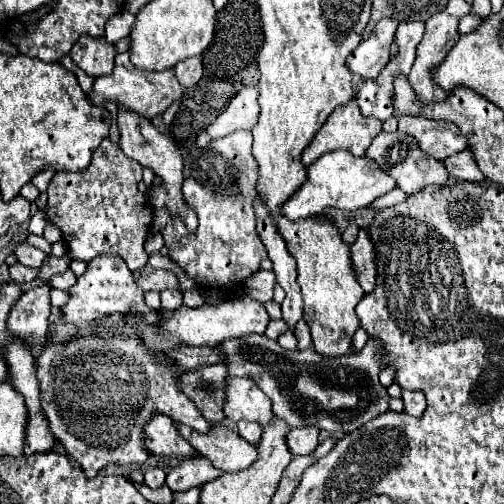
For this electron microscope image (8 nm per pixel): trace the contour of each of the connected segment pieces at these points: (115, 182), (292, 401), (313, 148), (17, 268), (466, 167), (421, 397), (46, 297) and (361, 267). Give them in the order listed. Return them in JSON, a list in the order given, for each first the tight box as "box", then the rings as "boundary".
[{"box":[47,138,153,272],"boundary":[[[105,138],[93,152],[93,160],[83,172],[57,172],[49,184],[47,218],[63,232],[69,256],[75,260],[93,260],[101,254],[119,256],[131,272],[145,268],[147,254],[143,250],[151,220],[153,206],[145,194],[139,194],[137,182],[141,180],[141,164],[129,160],[119,144]]]},{"box":[219,334,389,432],"boundary":[[[249,334],[243,338],[229,338],[221,342],[219,352],[223,354],[223,364],[229,372],[229,376],[247,376],[251,378],[273,402],[275,416],[283,418],[291,428],[301,426],[317,426],[319,430],[327,432],[353,432],[355,428],[367,424],[375,416],[383,414],[389,408],[389,394],[379,384],[379,370],[385,358],[385,348],[381,348],[381,340],[369,340],[365,348],[355,358],[335,356],[325,358],[313,348],[307,350],[283,350],[275,340],[267,338],[265,334]]]},{"box":[301,100,383,166],"boundary":[[[349,100],[345,106],[339,106],[335,108],[335,112],[327,118],[327,122],[323,124],[323,128],[317,132],[317,136],[313,138],[313,142],[305,148],[303,156],[301,156],[301,162],[305,166],[313,164],[319,156],[327,154],[327,152],[335,152],[335,150],[349,150],[351,154],[355,156],[363,156],[365,154],[365,148],[369,148],[369,144],[373,142],[373,136],[377,136],[379,132],[383,130],[383,122],[377,120],[377,118],[367,118],[367,116],[361,116],[361,110],[357,108],[357,102],[355,100]]]},{"box":[9,262,33,284],"boundary":[[[19,262],[9,268],[9,274],[11,274],[11,280],[15,280],[17,284],[27,284],[27,282],[33,280],[33,268],[23,266]]]},{"box":[443,150,485,184],"boundary":[[[463,150],[463,152],[455,154],[455,156],[445,158],[443,164],[449,170],[449,174],[459,178],[459,180],[477,182],[477,184],[485,182],[485,176],[483,176],[483,172],[479,172],[477,160],[473,160],[473,152],[469,152],[469,150]]]},{"box":[401,390,427,416],"boundary":[[[403,390],[401,398],[405,402],[405,412],[411,416],[421,416],[427,402],[425,402],[425,394],[417,392],[417,390]]]},{"box":[7,284,53,344],"boundary":[[[43,284],[25,292],[9,312],[7,330],[41,344],[49,328],[47,320],[51,314],[51,290],[53,288],[49,284]]]},{"box":[351,228,377,294],"boundary":[[[367,228],[359,230],[359,236],[355,240],[355,244],[351,246],[351,260],[353,260],[353,268],[357,272],[359,284],[363,288],[365,294],[373,292],[375,288],[375,280],[377,280],[377,264],[375,264],[375,252],[373,252],[373,242],[369,242],[369,232]]]}]

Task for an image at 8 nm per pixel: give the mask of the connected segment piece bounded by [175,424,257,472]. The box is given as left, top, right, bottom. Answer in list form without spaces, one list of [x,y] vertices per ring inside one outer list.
[[[175,424],[177,432],[193,444],[193,448],[211,460],[213,466],[221,468],[223,472],[237,472],[251,466],[257,460],[257,450],[247,440],[241,440],[239,434],[231,432],[223,424],[215,424],[209,432],[201,434],[189,426]]]

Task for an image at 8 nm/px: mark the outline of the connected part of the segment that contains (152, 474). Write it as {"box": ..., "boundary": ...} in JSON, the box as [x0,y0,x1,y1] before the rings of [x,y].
{"box":[145,468,165,488],"boundary":[[[147,468],[145,470],[145,484],[149,488],[159,488],[165,482],[165,472],[161,468]]]}

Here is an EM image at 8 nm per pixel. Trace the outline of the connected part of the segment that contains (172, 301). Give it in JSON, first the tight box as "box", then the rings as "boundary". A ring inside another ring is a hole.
{"box":[161,290,183,310],"boundary":[[[163,290],[161,292],[161,308],[177,310],[183,304],[183,294],[179,290]]]}

